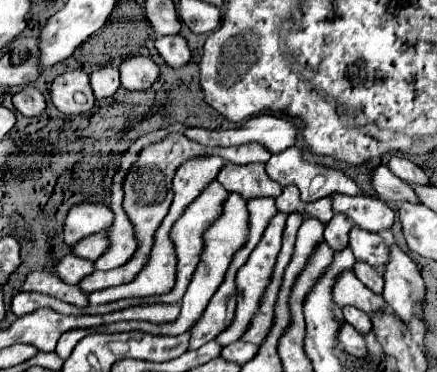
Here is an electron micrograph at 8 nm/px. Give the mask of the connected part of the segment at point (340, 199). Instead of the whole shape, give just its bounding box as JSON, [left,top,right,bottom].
[333,193,395,233]

